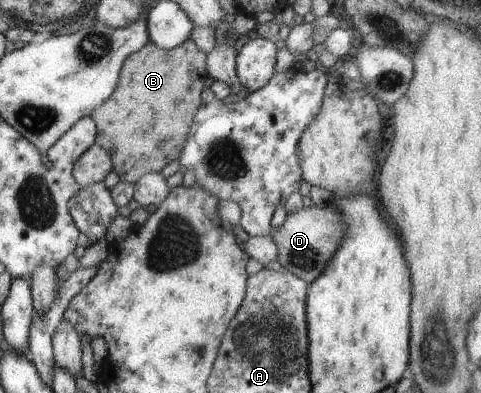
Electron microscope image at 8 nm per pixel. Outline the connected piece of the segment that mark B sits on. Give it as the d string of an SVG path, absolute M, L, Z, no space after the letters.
M190 38L170 50L158 48L149 40L142 48L126 56L114 92L89 114L96 127L95 143L109 154L112 170L120 181L134 184L143 174L160 171L180 156L192 117L202 103L201 92L207 78L205 63L205 52L200 51Z

